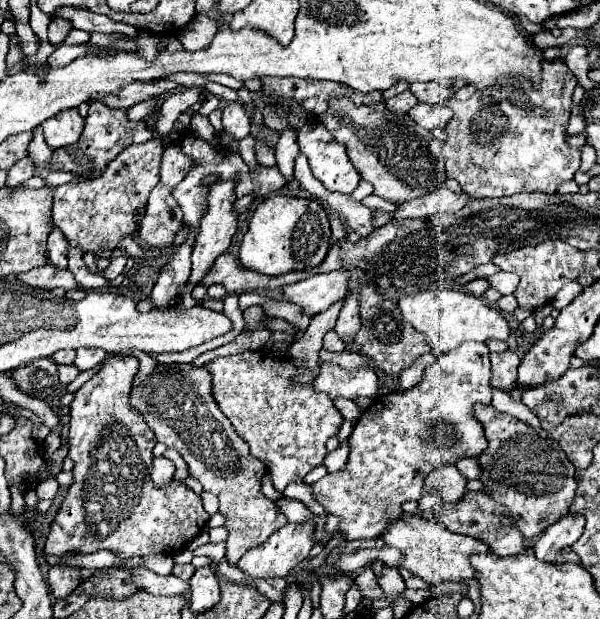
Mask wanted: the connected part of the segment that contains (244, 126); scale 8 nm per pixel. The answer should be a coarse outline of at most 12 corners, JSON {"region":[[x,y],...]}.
{"region":[[241,102],[223,108],[225,132],[241,140],[251,132],[249,114]]}

